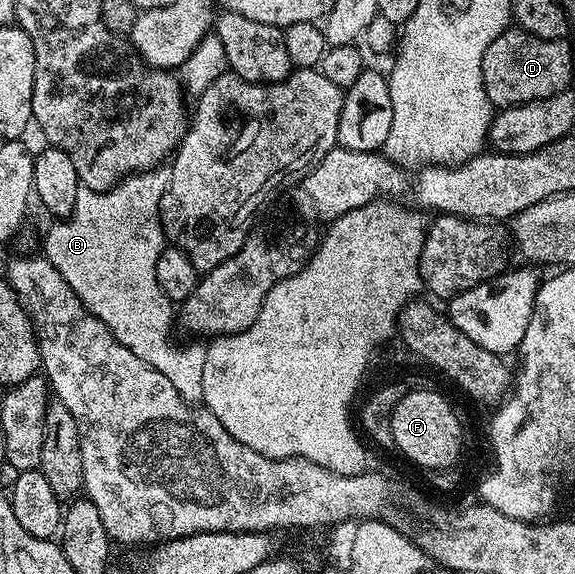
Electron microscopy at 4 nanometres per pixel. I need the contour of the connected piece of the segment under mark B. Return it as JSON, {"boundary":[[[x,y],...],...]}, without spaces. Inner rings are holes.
{"boundary":[[[162,165],[152,171],[141,171],[137,175],[129,175],[116,183],[109,191],[82,190],[75,197],[75,209],[69,218],[54,222],[53,228],[45,235],[43,254],[46,259],[59,269],[63,281],[71,285],[71,289],[79,297],[83,306],[117,338],[139,361],[151,365],[175,389],[179,389],[179,397],[189,403],[200,404],[203,400],[203,364],[207,361],[206,344],[201,341],[189,341],[180,347],[173,340],[173,323],[175,327],[175,304],[159,289],[159,281],[155,277],[155,261],[159,261],[159,253],[167,246],[167,236],[161,218],[161,198],[169,188],[169,167]]]}

